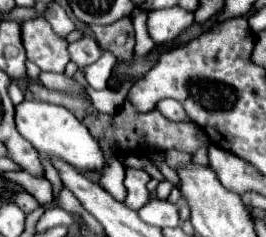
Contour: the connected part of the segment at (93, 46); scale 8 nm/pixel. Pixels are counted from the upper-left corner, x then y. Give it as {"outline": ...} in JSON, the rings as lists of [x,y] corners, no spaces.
{"outline":[[[84,36],[82,40],[68,44],[68,52],[70,52],[70,60],[72,60],[72,62],[78,66],[78,70],[82,70],[82,72],[84,72],[86,66],[94,64],[94,62],[100,58],[100,46],[98,46],[96,40],[90,38],[90,36]]]}

